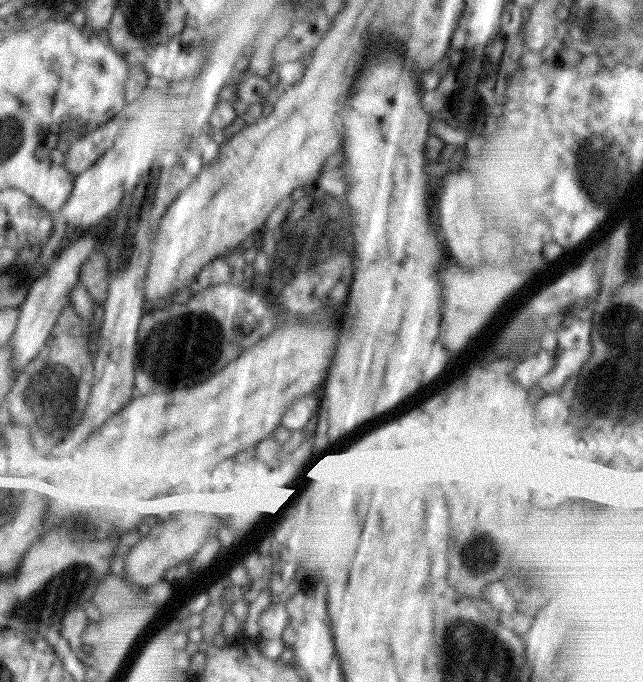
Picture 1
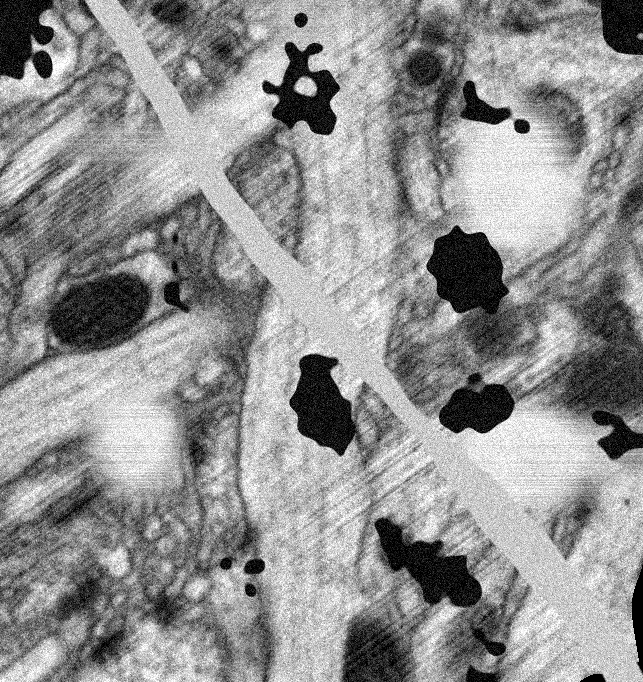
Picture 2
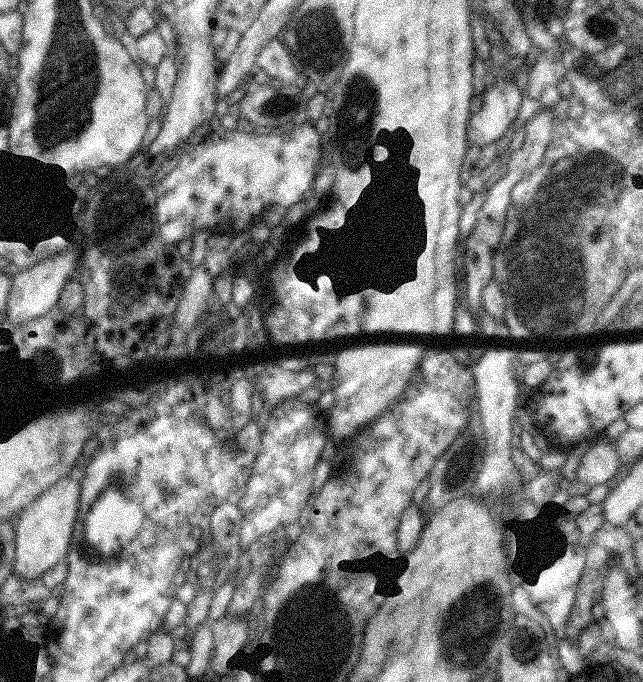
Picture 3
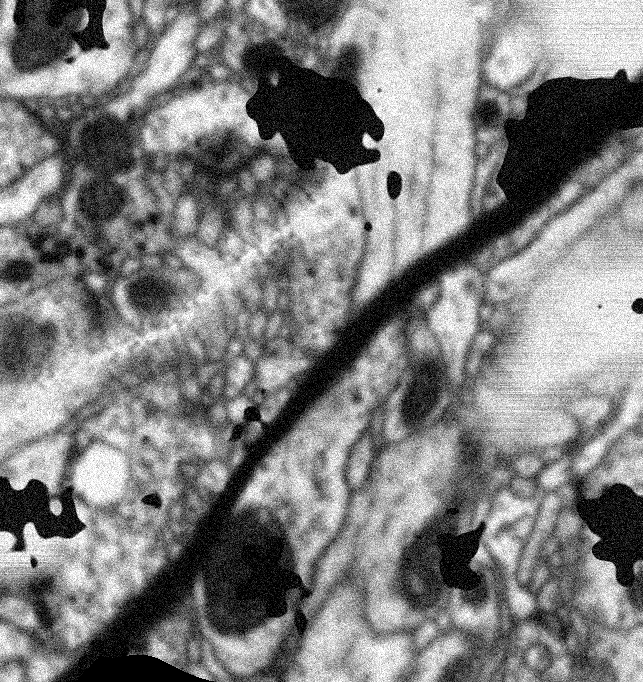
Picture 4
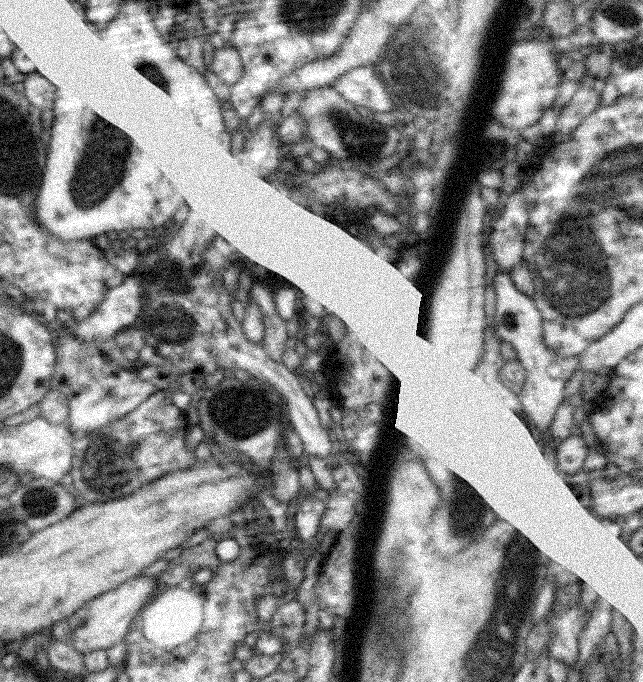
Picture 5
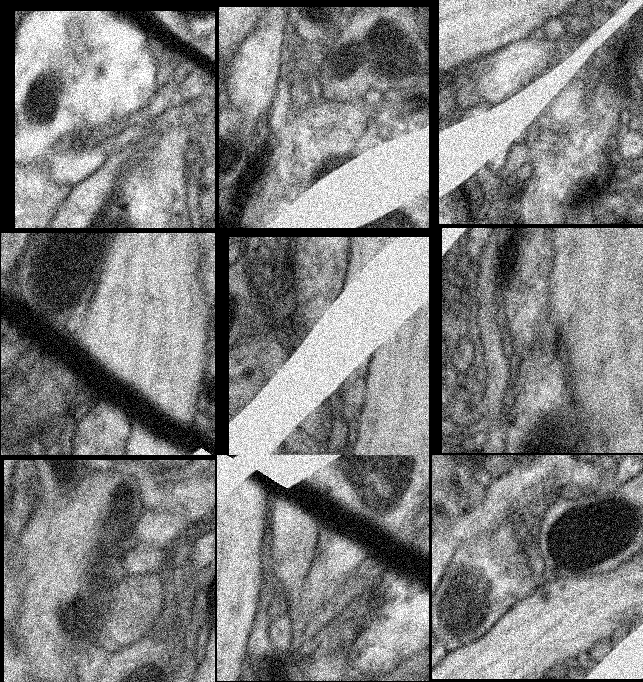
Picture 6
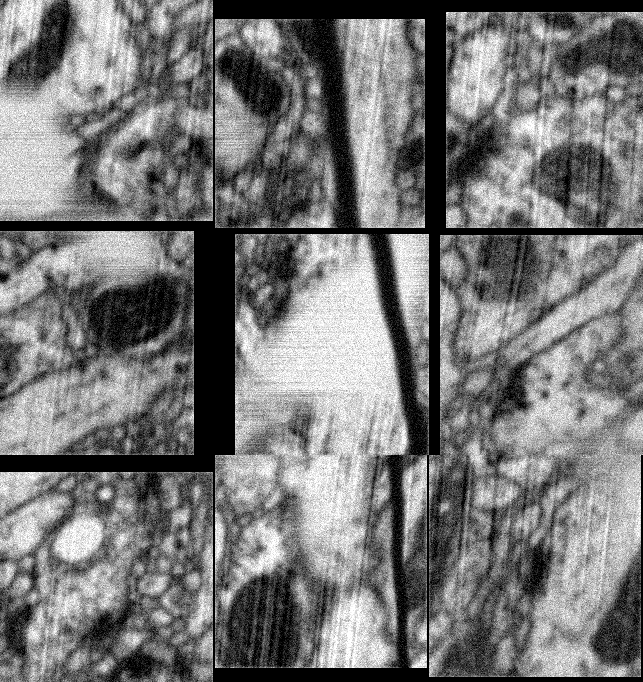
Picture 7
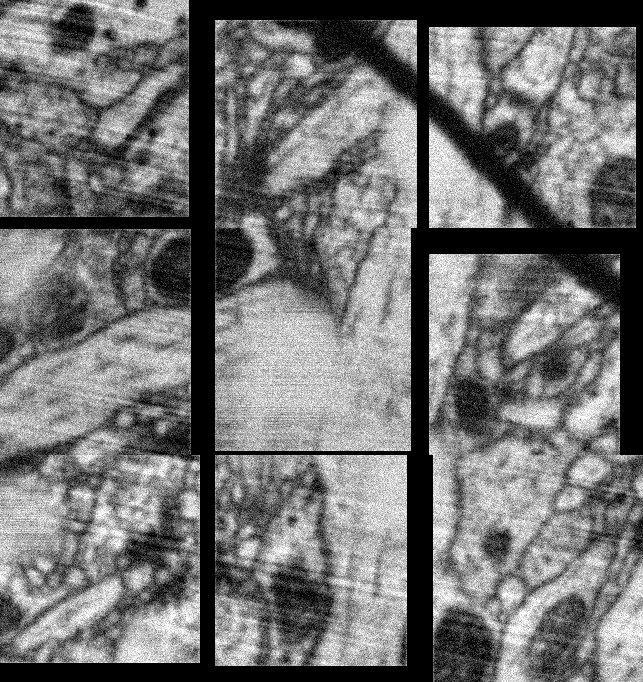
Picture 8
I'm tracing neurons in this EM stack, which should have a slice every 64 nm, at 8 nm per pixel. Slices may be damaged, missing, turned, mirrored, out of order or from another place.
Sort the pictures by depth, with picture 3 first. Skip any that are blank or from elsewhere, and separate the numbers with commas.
3, 4, 5, 7, 6, 8, 2, 1

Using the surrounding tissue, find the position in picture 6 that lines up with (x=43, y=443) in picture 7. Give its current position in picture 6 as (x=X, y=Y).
(x=532, y=5)

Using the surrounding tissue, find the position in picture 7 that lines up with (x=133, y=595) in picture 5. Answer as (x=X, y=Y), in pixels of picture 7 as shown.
(x=40, y=512)

